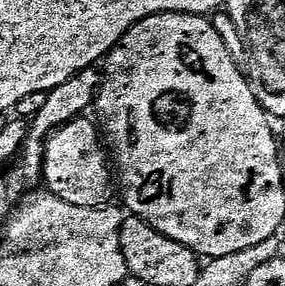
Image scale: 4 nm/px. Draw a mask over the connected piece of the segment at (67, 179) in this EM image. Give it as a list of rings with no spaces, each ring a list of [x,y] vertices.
[[[76,118],[62,128],[55,129],[45,141],[45,159],[42,161],[43,176],[47,179],[46,187],[54,191],[57,198],[69,202],[73,206],[85,206],[86,208],[101,208],[108,203],[107,195],[111,192],[111,172],[107,169],[109,156],[102,147],[98,148],[95,143],[100,143],[101,132],[94,119]]]

